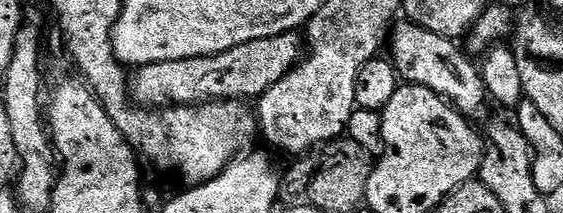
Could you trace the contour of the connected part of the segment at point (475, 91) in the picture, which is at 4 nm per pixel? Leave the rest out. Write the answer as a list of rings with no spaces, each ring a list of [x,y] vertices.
[[[395,23],[388,36],[388,52],[390,48],[389,55],[399,77],[405,83],[419,84],[432,90],[437,96],[454,105],[463,116],[473,117],[473,112],[488,100],[479,65],[473,64],[469,60],[471,57],[465,51],[462,53],[455,41],[440,34],[432,34],[432,30],[424,30],[418,24],[401,23]]]

